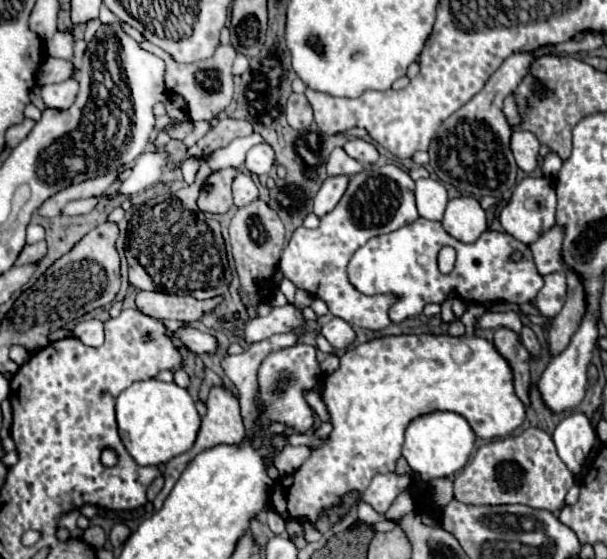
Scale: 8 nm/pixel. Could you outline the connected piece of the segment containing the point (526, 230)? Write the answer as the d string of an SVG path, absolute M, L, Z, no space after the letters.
M527 177L513 191L513 197L501 211L499 221L501 221L501 227L505 229L505 233L509 233L517 241L529 245L555 225L555 207L557 207L557 197L555 197L553 183L545 177Z

